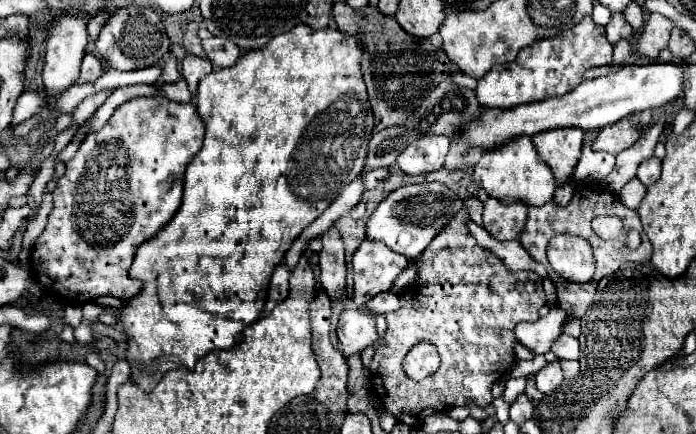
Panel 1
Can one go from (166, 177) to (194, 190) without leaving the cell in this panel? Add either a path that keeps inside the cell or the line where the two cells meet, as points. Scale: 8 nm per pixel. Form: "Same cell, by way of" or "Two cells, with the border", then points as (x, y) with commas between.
Two cells, with the border (157, 233), (163, 225), (166, 225), (173, 218), (177, 209), (181, 206), (184, 187), (183, 179), (187, 165), (202, 149), (205, 135)

